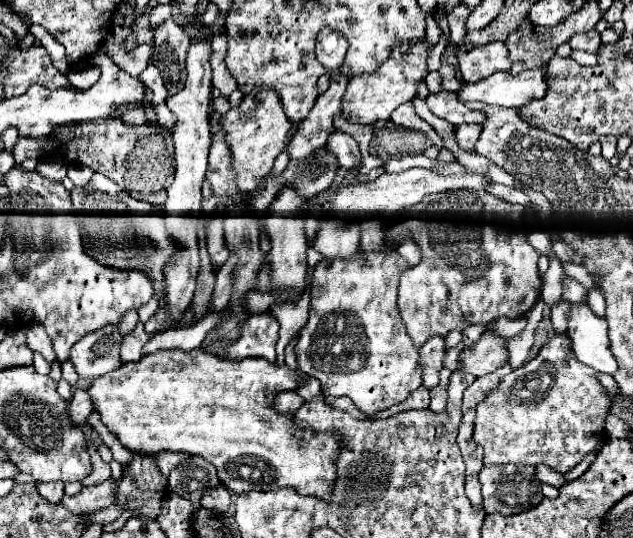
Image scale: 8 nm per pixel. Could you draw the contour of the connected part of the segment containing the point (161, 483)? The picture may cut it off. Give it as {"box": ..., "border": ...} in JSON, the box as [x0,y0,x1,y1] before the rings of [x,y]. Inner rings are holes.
{"box":[118,454,166,518],"border":[[[134,454],[132,464],[126,466],[130,474],[120,480],[118,500],[136,510],[136,516],[156,518],[162,498],[166,496],[166,476],[156,468],[154,460],[144,454]]]}

